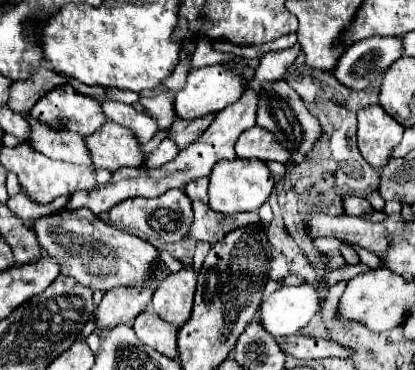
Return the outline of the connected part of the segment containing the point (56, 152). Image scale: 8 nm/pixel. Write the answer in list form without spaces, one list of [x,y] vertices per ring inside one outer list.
[[[28,117],[30,129],[32,129],[32,147],[40,153],[44,153],[50,159],[68,161],[74,165],[86,165],[94,169],[94,161],[90,161],[90,153],[86,153],[86,143],[78,133],[66,131],[66,129],[52,129],[48,125],[42,125]]]

